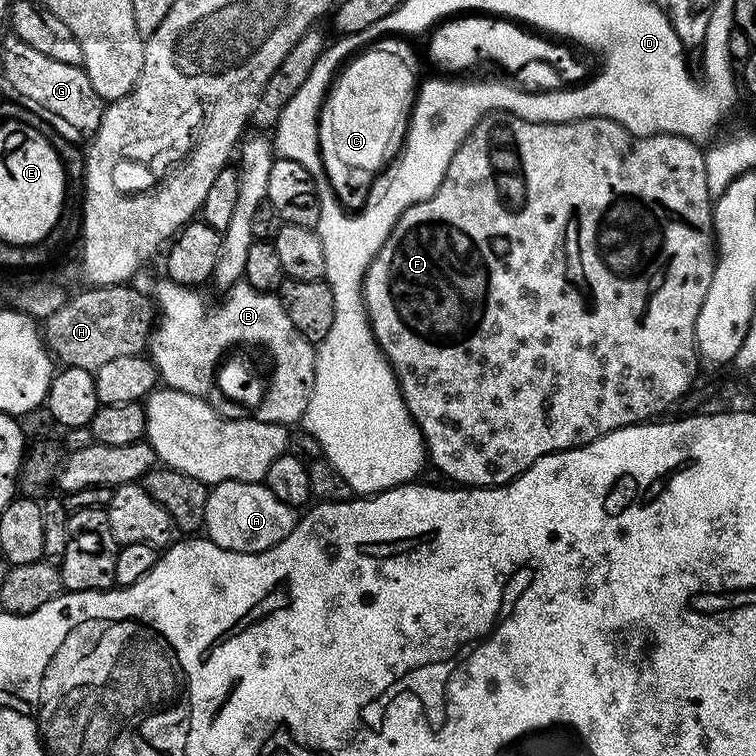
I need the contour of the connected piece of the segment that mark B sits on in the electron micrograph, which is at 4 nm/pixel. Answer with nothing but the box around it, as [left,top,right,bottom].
[150,278,316,426]

